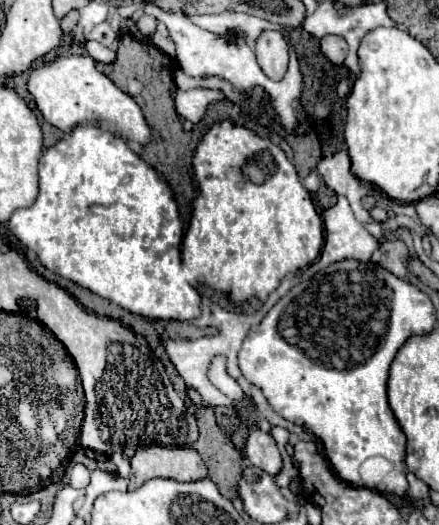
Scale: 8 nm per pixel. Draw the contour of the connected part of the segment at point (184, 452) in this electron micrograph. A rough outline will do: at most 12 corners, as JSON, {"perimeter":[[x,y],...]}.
{"perimeter":[[151,445],[131,459],[129,489],[147,479],[207,477],[191,447]]}

